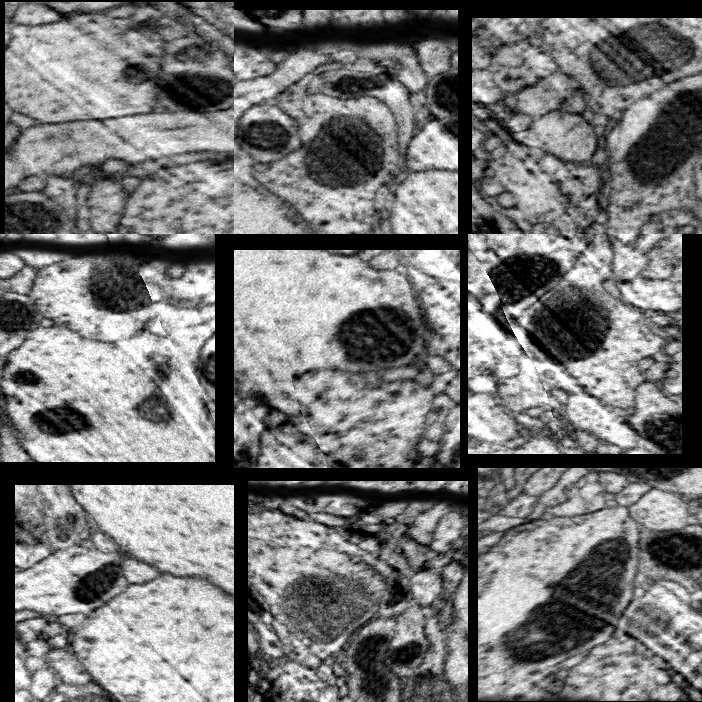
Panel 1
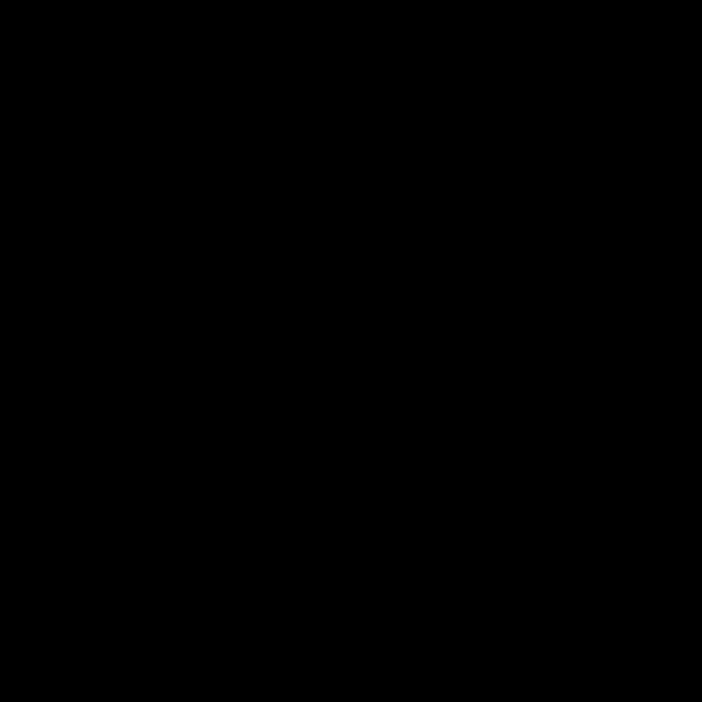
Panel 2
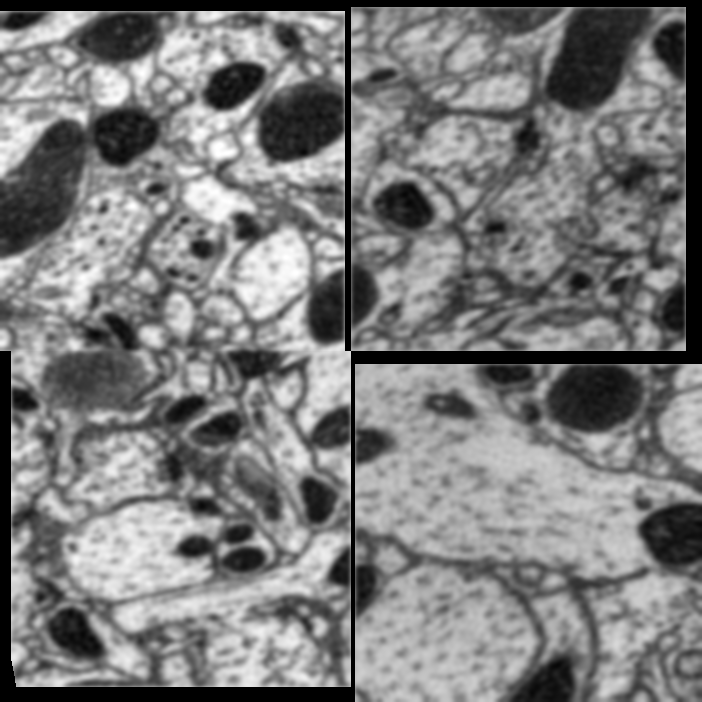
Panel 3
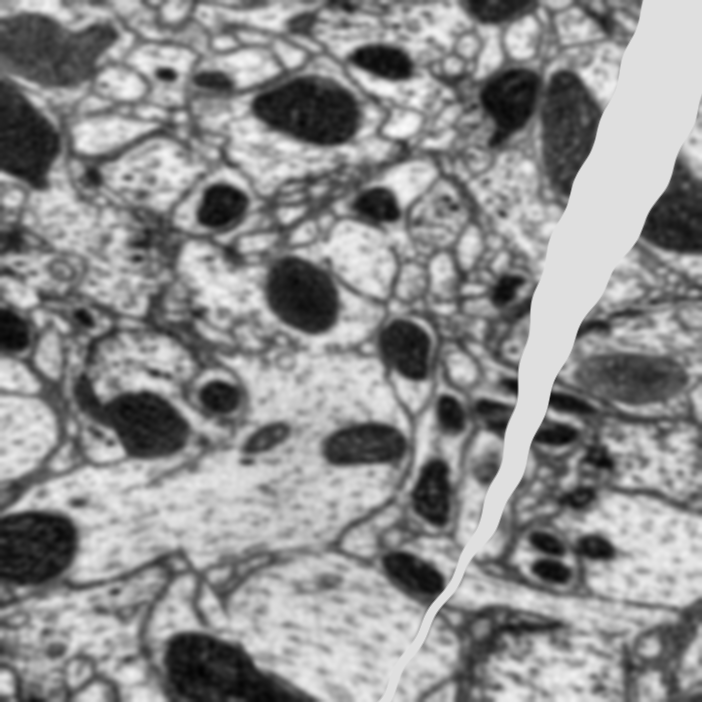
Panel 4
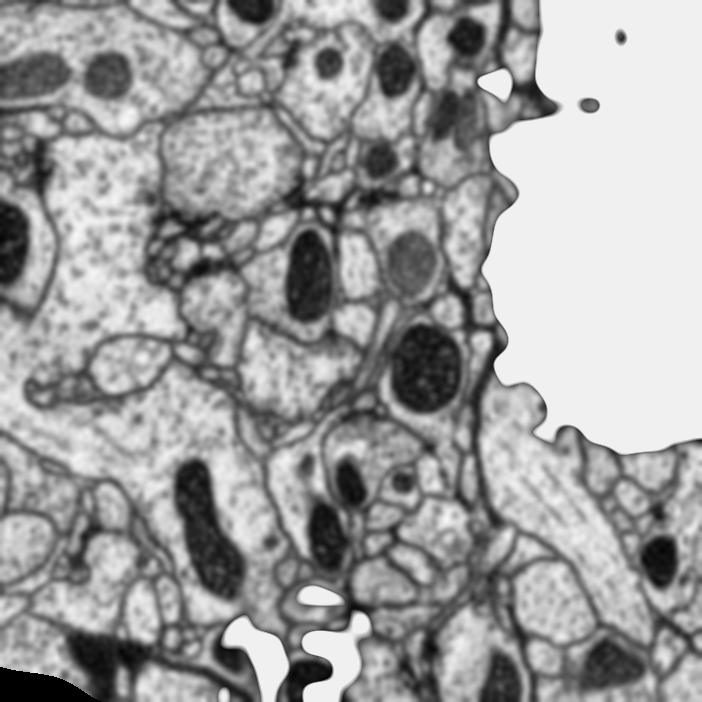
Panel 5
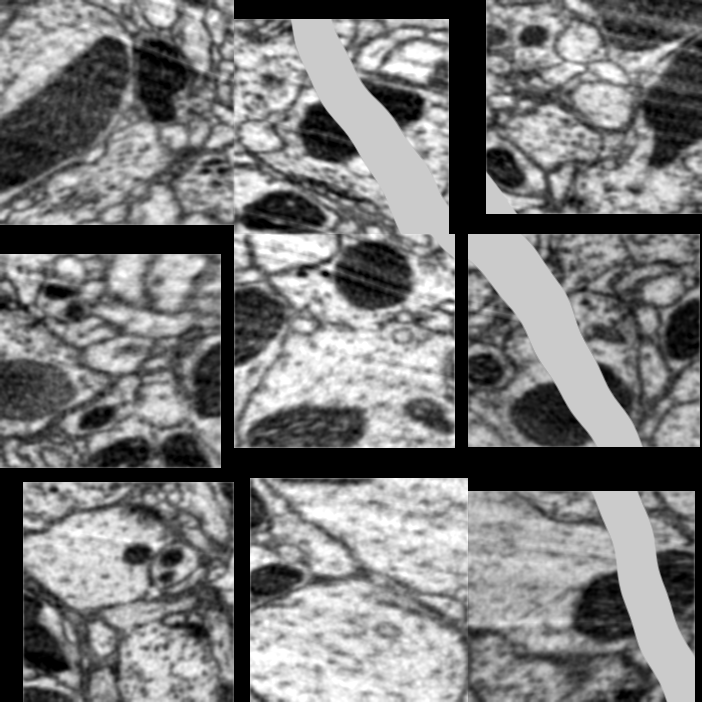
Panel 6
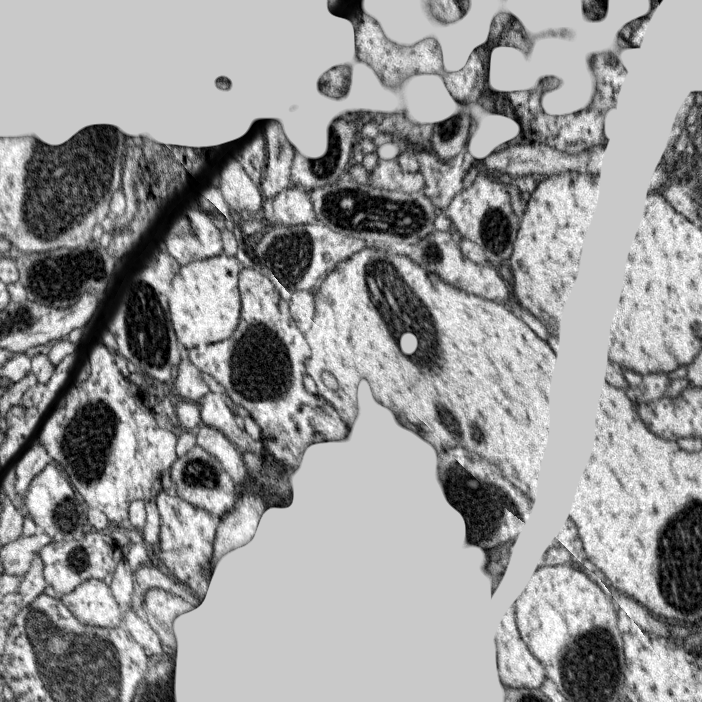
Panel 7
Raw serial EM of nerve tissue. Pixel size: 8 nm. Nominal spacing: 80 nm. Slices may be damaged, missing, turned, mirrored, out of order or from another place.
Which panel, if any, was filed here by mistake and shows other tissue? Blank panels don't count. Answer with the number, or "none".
5

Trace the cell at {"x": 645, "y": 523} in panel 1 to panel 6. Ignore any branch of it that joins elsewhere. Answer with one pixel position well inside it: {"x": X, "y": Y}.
{"x": 160, "y": 8}

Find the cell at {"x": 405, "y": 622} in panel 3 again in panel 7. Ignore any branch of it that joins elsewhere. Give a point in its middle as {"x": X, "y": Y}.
{"x": 635, "y": 279}

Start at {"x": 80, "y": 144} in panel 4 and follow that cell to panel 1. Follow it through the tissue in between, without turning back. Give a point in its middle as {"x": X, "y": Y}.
{"x": 571, "y": 137}

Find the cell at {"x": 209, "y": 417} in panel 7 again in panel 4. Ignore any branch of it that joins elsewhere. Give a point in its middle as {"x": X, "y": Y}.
{"x": 258, "y": 242}

